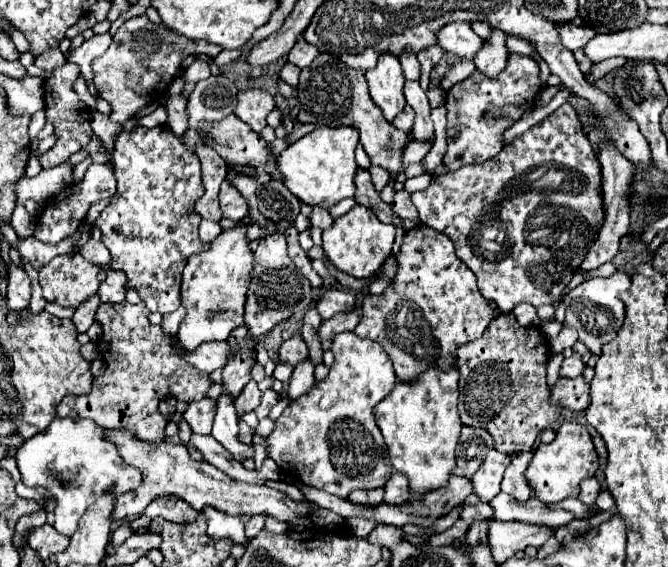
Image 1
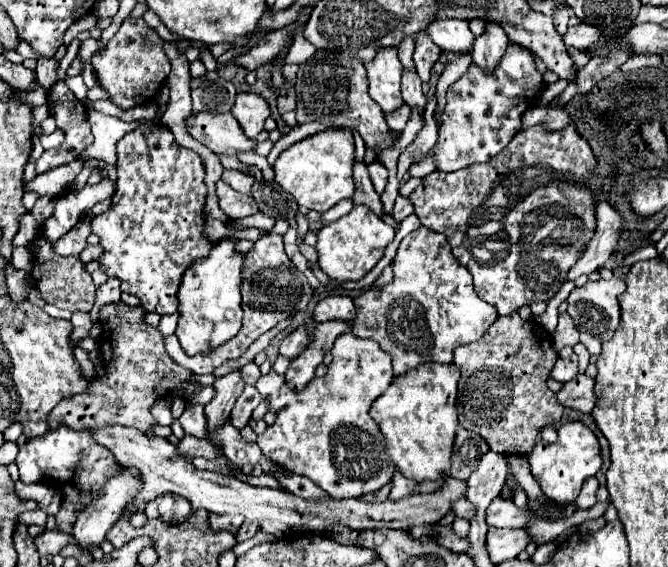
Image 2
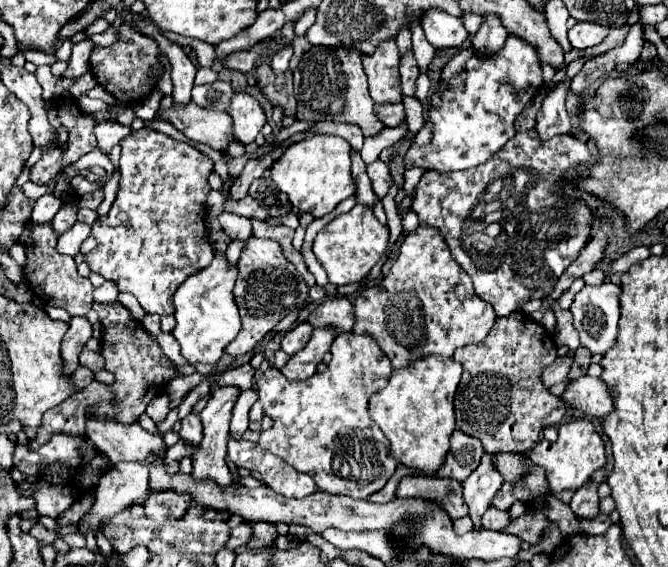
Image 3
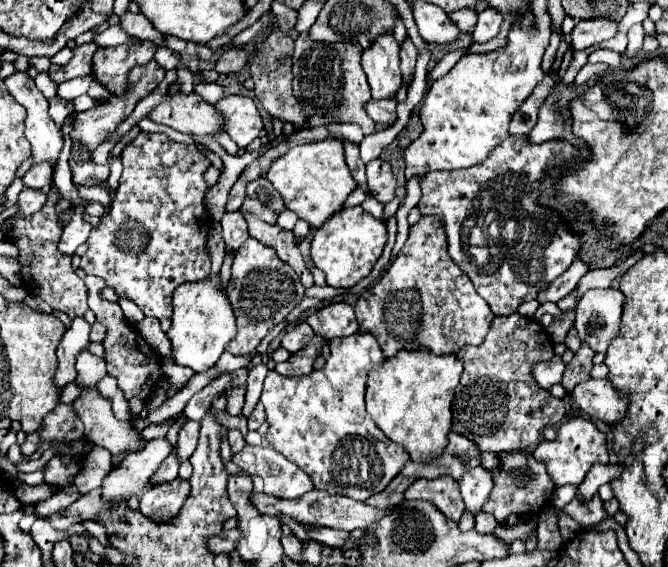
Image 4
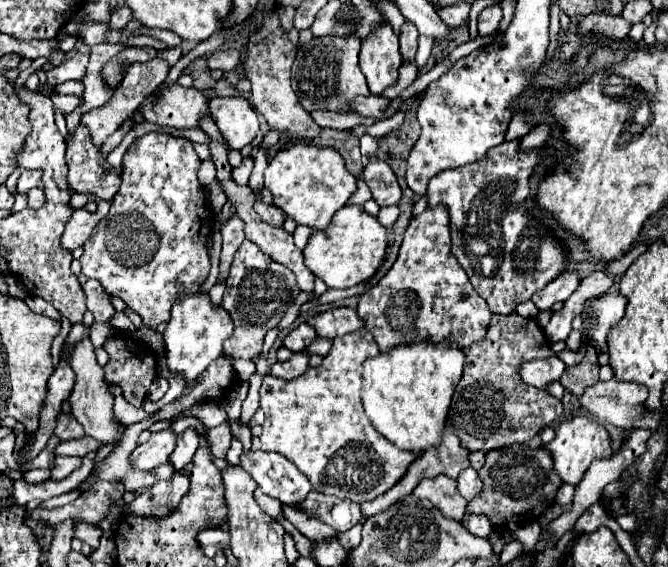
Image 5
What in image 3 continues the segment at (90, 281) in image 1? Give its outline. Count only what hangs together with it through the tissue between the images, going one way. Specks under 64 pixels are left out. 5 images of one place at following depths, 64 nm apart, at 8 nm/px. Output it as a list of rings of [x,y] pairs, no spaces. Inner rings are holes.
[[[24,222],[24,228],[30,230],[30,238],[24,242],[28,266],[24,270],[24,278],[36,298],[40,298],[48,306],[58,306],[68,310],[70,316],[84,316],[92,308],[92,284],[88,278],[82,278],[76,270],[76,262],[72,256],[64,256],[56,252],[58,236],[52,232],[52,222]]]

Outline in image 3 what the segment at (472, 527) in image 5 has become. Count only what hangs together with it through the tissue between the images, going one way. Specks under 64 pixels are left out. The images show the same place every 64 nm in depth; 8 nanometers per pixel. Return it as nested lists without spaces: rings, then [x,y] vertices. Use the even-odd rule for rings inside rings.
[[[490,506],[488,512],[482,516],[482,528],[486,528],[486,530],[500,530],[500,528],[504,528],[508,522],[510,522],[508,512],[496,510],[496,508],[492,508],[492,506]]]

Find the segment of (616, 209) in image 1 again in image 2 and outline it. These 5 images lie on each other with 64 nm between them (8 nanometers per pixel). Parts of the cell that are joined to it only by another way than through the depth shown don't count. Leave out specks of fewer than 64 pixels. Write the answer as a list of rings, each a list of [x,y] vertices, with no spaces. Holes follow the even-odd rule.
[[[602,200],[596,208],[596,220],[598,220],[596,234],[588,242],[580,260],[570,268],[566,280],[576,280],[582,274],[592,274],[592,272],[600,270],[604,266],[604,262],[610,258],[612,250],[616,248],[616,244],[622,236],[622,230],[620,230],[622,220],[620,220],[618,212],[606,200]]]

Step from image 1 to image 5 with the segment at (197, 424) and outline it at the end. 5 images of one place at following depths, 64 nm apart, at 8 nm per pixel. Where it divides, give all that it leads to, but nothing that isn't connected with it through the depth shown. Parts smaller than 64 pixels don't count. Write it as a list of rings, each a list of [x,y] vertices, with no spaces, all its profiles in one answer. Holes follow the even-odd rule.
[[[186,430],[184,434],[178,436],[176,450],[168,458],[168,462],[174,466],[174,470],[182,470],[192,460],[196,448],[198,448],[198,434],[194,430]]]

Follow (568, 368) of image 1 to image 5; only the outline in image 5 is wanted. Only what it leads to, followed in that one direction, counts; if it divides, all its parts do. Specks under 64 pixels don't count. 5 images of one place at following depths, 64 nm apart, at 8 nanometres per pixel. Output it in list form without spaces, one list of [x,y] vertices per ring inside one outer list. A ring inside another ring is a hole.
[[[550,356],[544,360],[530,360],[520,364],[520,378],[536,388],[546,388],[548,382],[560,380],[564,368],[566,366],[558,356]]]

